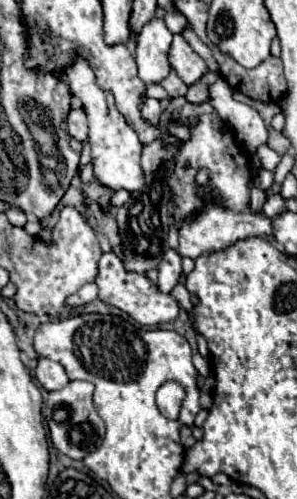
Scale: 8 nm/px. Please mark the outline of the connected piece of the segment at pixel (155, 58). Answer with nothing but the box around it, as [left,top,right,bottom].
[134,19,172,83]

